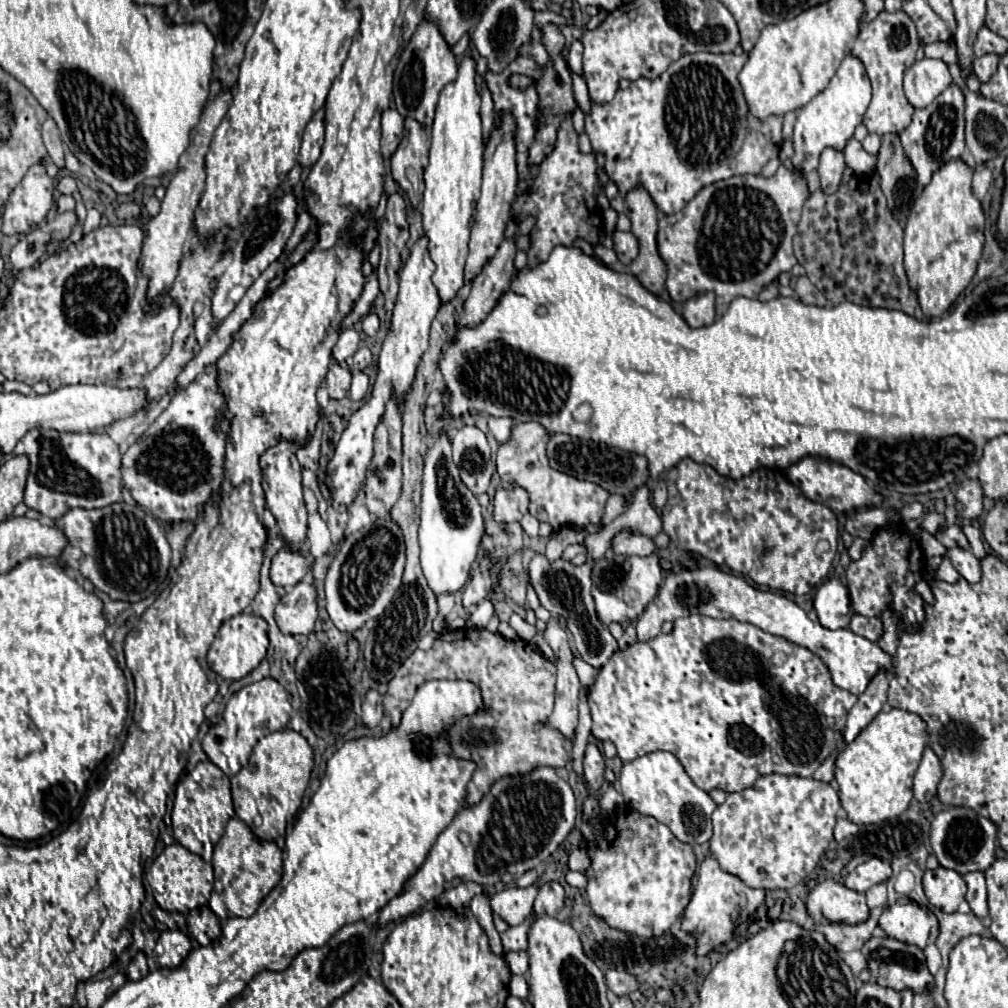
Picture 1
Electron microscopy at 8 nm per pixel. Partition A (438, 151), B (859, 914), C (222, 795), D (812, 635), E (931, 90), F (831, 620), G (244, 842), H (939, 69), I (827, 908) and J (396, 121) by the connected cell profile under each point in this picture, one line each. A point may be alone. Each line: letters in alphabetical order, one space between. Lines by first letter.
A
B I
C
D
E H
F
G
J

